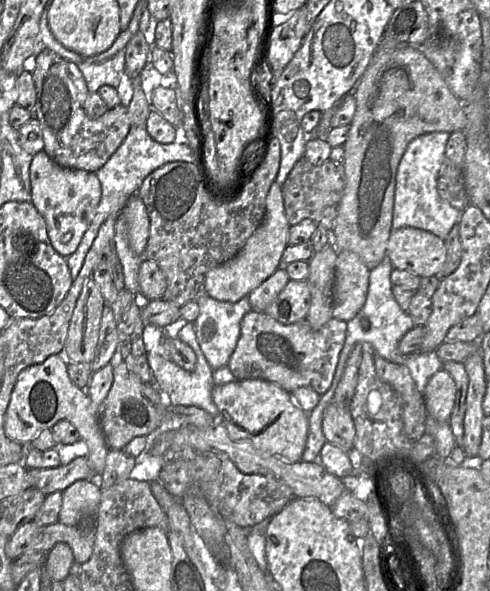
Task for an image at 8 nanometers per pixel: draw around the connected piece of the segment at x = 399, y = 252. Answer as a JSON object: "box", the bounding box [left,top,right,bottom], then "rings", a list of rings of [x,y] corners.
{"box":[386,227,447,277],"rings":[[[414,227],[392,229],[386,256],[394,269],[405,270],[419,277],[436,276],[447,256],[444,241],[426,230]]]}

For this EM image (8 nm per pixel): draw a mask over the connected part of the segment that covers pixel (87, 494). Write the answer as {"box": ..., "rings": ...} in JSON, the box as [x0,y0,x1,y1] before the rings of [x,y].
{"box":[58,480,101,526],"rings":[[[77,480],[62,492],[58,521],[75,526],[86,517],[96,516],[100,501],[101,488],[90,480]]]}

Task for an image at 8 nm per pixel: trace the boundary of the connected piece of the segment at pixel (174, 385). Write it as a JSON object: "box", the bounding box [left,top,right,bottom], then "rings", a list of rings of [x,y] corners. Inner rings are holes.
{"box":[142,322,219,416],"rings":[[[187,322],[179,331],[178,338],[189,345],[196,354],[196,366],[191,372],[168,359],[168,354],[163,347],[164,331],[162,328],[147,324],[144,326],[142,337],[147,353],[149,366],[155,376],[157,389],[167,398],[172,405],[195,406],[202,408],[213,416],[219,416],[219,411],[212,398],[212,390],[215,386],[213,369],[205,358],[205,355],[196,339],[194,323]]]}

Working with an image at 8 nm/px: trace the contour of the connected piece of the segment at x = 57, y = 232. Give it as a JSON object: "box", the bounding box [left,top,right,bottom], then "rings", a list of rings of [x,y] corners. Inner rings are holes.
{"box":[30,151,101,258],"rings":[[[39,151],[30,164],[30,184],[31,202],[45,220],[50,243],[67,258],[76,251],[94,218],[101,199],[100,182],[94,172],[61,167]]]}

